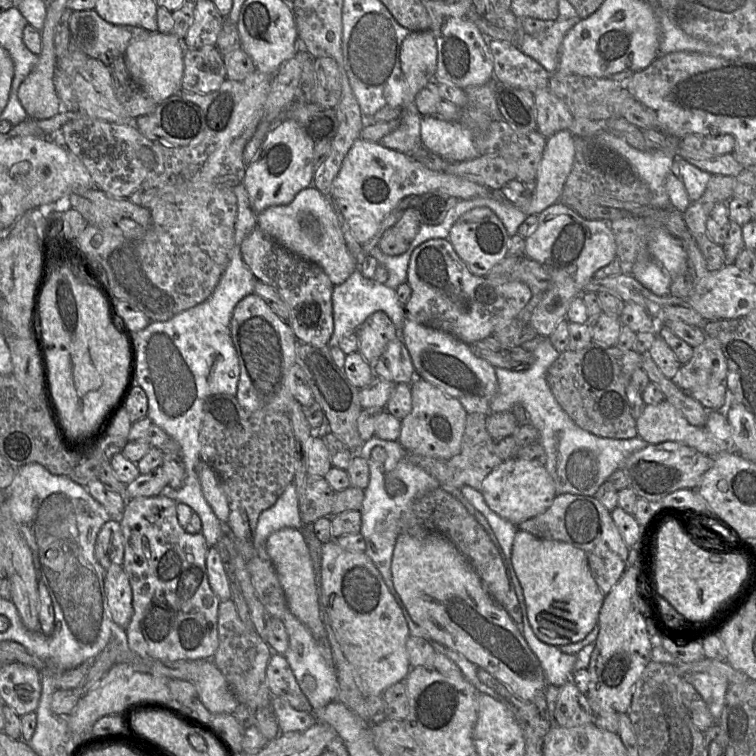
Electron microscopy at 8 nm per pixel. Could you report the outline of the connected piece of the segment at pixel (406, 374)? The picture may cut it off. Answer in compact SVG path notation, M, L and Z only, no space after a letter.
M396 337L387 345L383 355L373 364L377 377L395 384L412 383L416 372L404 342Z

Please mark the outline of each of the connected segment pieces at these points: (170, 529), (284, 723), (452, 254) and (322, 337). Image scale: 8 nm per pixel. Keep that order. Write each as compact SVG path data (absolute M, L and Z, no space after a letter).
M149 496L136 497L129 499L126 503L124 512L119 520L124 543L124 558L122 568L126 572L127 579L130 582L132 589L132 607L133 615L130 623L125 629L129 648L142 658L163 660L163 661L177 661L177 660L209 660L215 654L218 645L218 608L221 600L212 591L206 568L206 555L208 551L208 544L202 533L190 534L184 530L178 521L176 502L173 499L163 496Z
M280 697L272 698L271 710L277 719L281 734L303 732L317 723L313 713L297 710Z
M448 239L428 240L413 251L406 283L411 287L411 296L405 304L408 317L422 325L448 333L466 344L492 337L496 330L504 327L508 320L513 320L522 311L531 297L530 289L522 282L497 283L486 276L472 274Z
M258 227L244 239L241 254L255 278L275 288L287 304L295 337L315 347L327 345L334 330L332 293L335 285L323 269L290 252Z

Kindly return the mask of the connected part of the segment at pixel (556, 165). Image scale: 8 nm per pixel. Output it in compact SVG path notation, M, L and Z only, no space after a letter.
M569 129L546 138L536 180L532 184L531 202L527 206L518 207L521 211L527 215L539 215L549 206L560 202L574 161L575 138Z

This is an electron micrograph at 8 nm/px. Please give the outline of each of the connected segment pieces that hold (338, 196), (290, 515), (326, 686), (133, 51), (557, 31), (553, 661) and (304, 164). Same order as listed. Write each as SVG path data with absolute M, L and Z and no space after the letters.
M358 138L348 153L346 154L340 169L332 183L331 196L336 201L345 220L349 224L351 232L356 240L365 244L369 242L379 231L381 223L385 217L399 204L399 202L409 196L424 194L432 191L441 191L458 199L472 199L492 197L492 191L478 183L468 179L437 172L424 166L422 163L413 159L409 154L401 151L389 149L381 144L381 140L373 142Z
M292 481L275 504L260 514L252 541L237 539L236 547L247 560L247 568L250 568L249 562L256 555L256 550L264 549L271 534L283 528L303 527L298 502L297 488Z
M286 611L280 621L284 624L288 634L288 648L283 656L287 660L301 691L307 697L313 711L337 701L339 683L333 658L332 662L328 662L324 658L312 633L290 611Z
M150 32L145 39L132 43L125 52L125 65L132 80L156 104L182 91L184 73L184 52L187 48L183 39L173 33Z
M579 16L556 20L543 33L530 35L522 32L515 38L516 46L549 73L555 73L559 63L559 51L566 33L579 21Z
M509 570L509 576L520 604L523 622L523 624L515 624L516 627L539 660L547 683L554 686L565 685L572 680L571 678L577 660L576 655L564 653L557 646L546 644L537 638L527 618L526 605L520 582L513 570Z
M282 119L263 139L254 159L247 164L242 184L250 198L251 209L259 214L271 206L289 204L314 178L314 142L292 119Z

